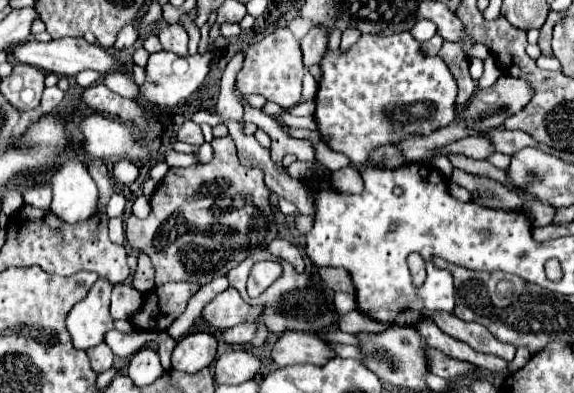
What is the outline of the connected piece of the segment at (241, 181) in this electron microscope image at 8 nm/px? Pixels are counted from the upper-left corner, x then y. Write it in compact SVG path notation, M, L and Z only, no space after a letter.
M214 138L214 160L192 168L170 168L166 178L158 184L152 202L150 216L140 220L130 216L126 220L126 240L132 248L146 252L156 270L156 284L166 282L196 282L208 284L210 276L224 276L238 266L244 258L258 254L278 236L274 212L270 206L270 190L264 184L264 174L258 168L246 168L240 164L236 146L230 138Z

